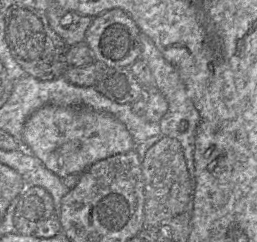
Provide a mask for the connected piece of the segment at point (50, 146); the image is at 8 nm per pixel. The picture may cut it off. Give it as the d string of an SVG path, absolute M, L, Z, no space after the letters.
M47 105L38 109L25 122L22 139L27 150L39 158L49 170L61 178L72 173L81 174L97 161L134 150L136 146L125 124L114 115L86 106Z

